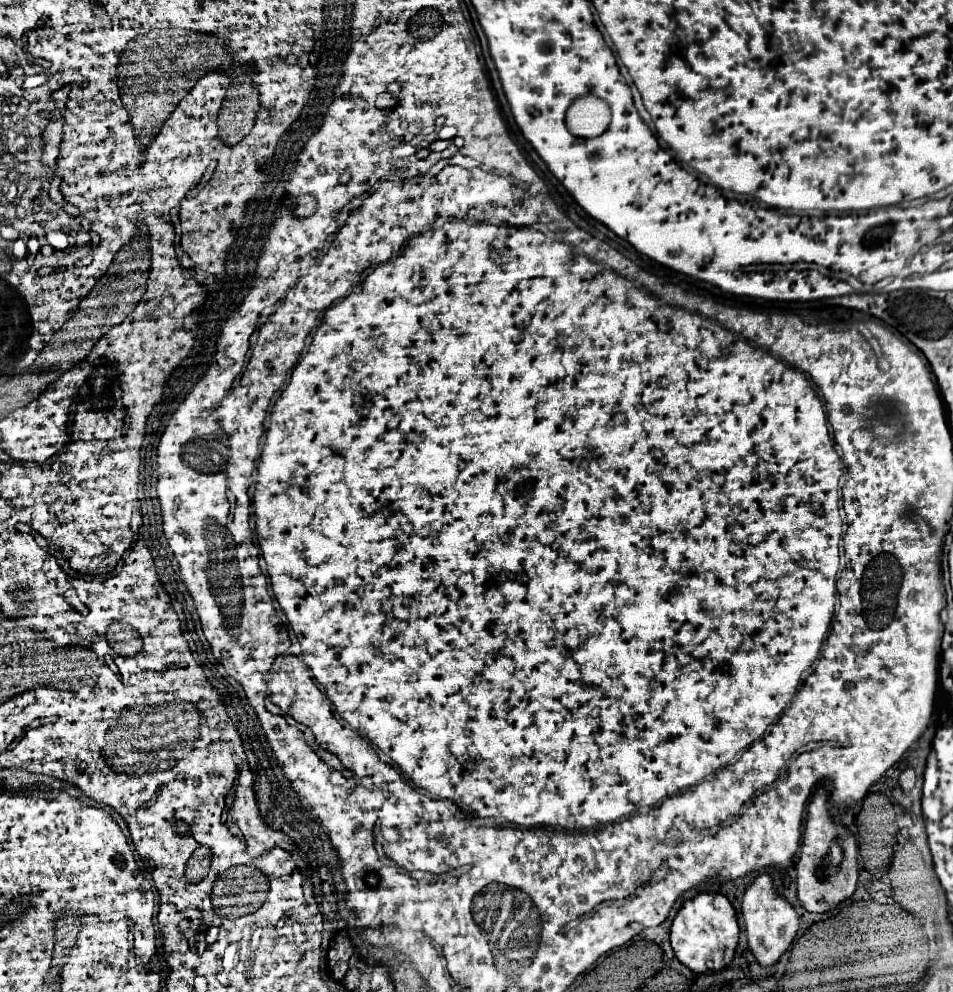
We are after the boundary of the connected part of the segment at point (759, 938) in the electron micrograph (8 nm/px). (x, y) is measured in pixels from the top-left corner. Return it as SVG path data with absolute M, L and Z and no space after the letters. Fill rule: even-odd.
M759 874L745 890L741 900L741 914L745 920L745 932L749 948L753 950L755 958L761 966L771 966L779 960L779 956L791 946L797 930L799 930L799 916L795 908L777 892L771 874Z

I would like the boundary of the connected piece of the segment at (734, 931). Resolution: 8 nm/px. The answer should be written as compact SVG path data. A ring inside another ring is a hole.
M701 892L695 898L687 900L679 908L671 926L671 946L677 960L697 974L725 968L735 954L737 942L739 942L739 924L735 908L723 894L715 892Z

